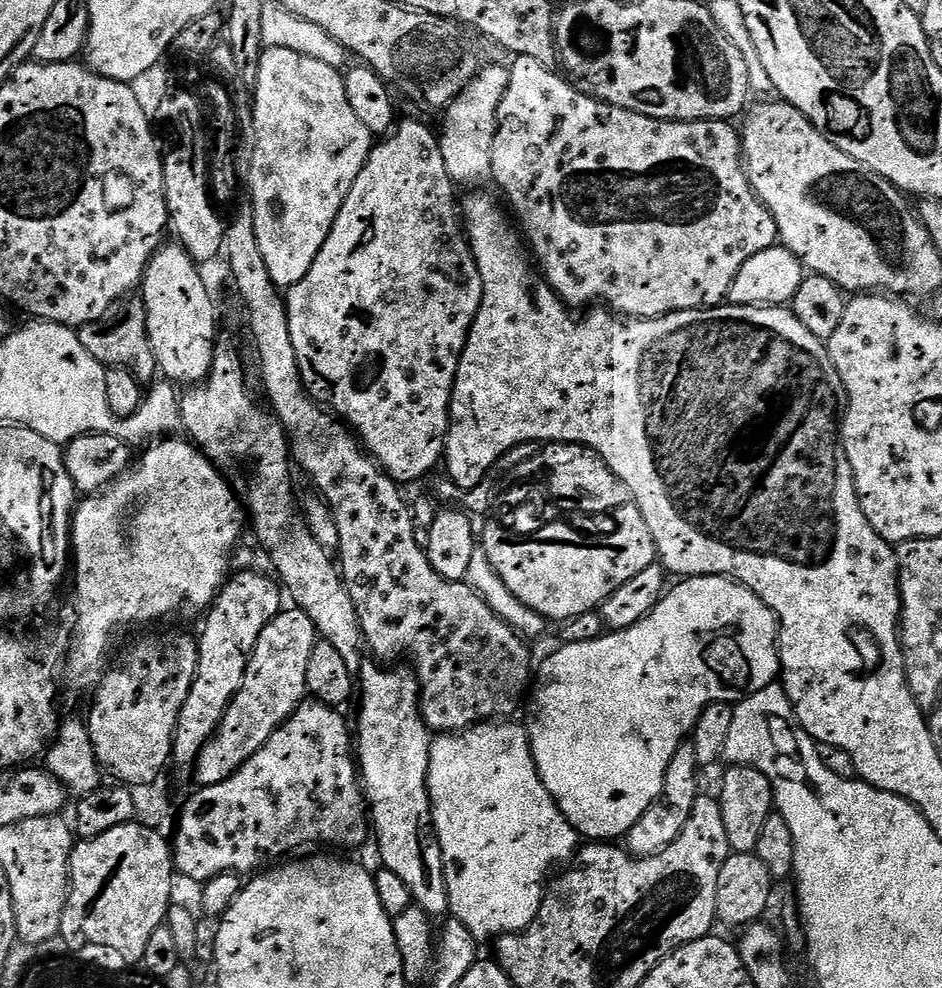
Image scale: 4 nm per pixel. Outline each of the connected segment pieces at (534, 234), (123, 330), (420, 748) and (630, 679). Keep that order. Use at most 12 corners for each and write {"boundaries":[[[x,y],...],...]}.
{"boundaries":[[[511,61],[491,155],[573,309],[719,308],[778,240],[726,120]],[[129,294],[78,329],[105,369],[158,369],[144,301]],[[361,663],[358,772],[379,863],[447,917],[411,667]],[[727,576],[534,676],[538,774],[581,837],[660,797],[711,704],[780,671]]]}

